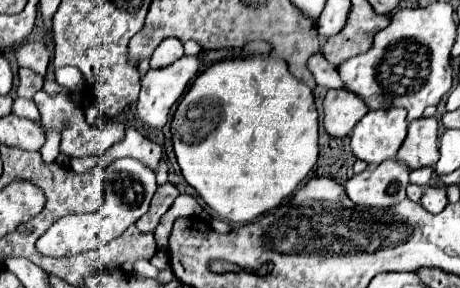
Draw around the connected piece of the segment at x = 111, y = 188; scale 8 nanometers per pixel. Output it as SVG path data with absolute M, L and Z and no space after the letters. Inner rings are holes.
M118 159L106 171L100 171L102 193L94 193L94 211L66 215L56 221L40 239L38 251L50 257L66 257L100 249L108 241L120 237L130 225L134 225L150 207L150 199L156 191L156 175L134 159Z

